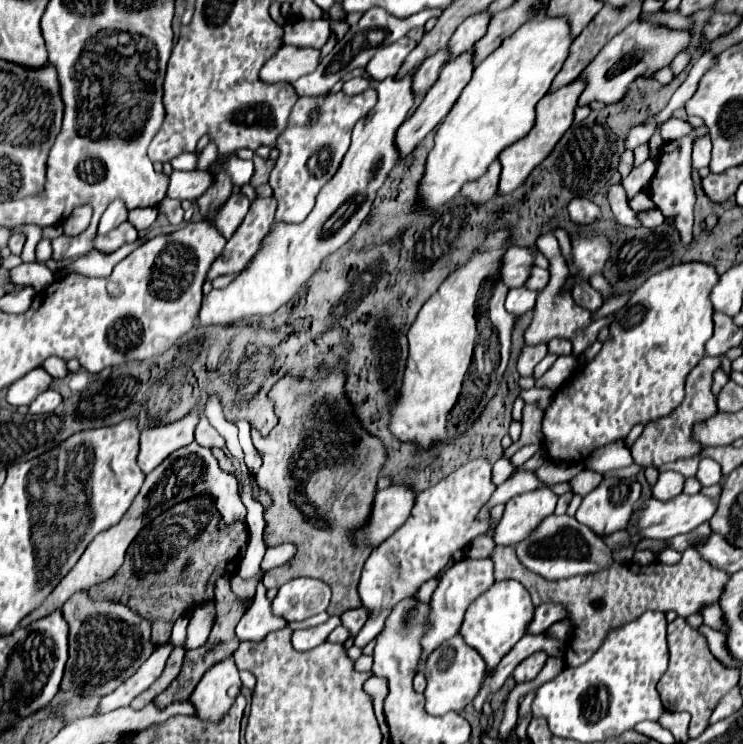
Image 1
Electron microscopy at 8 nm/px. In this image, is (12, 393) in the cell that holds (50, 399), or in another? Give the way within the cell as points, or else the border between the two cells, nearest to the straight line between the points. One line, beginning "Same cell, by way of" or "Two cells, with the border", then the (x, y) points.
Two cells, with the border (29, 406), (29, 404), (31, 404), (31, 402), (35, 400), (35, 398), (41, 392), (44, 392), (46, 389), (50, 389)

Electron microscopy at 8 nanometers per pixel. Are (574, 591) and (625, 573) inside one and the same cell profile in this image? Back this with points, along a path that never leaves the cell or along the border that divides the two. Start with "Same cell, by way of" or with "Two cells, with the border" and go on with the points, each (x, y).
Same cell, by way of (584, 597)

